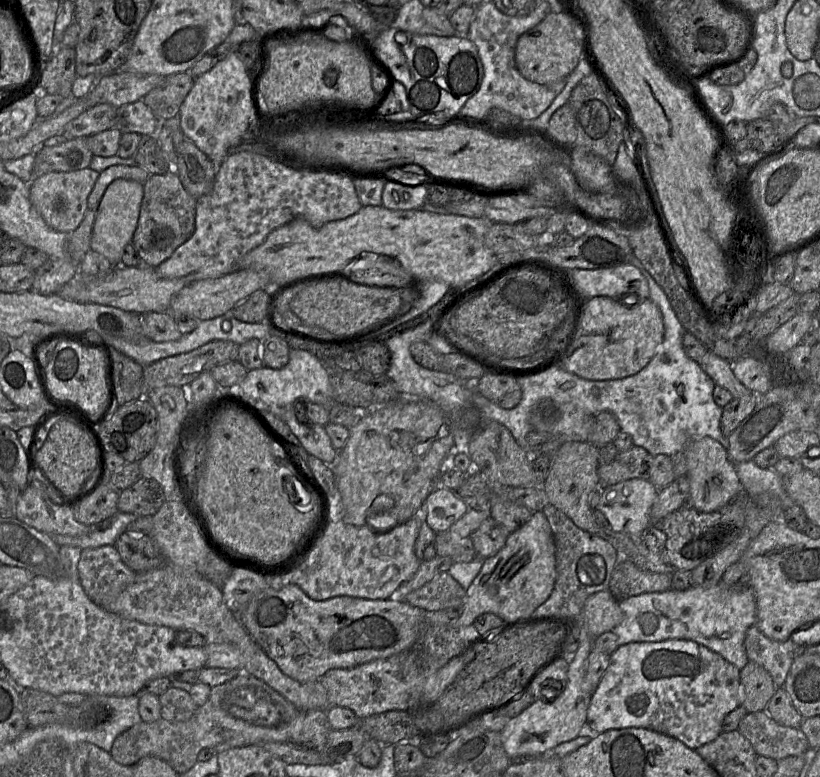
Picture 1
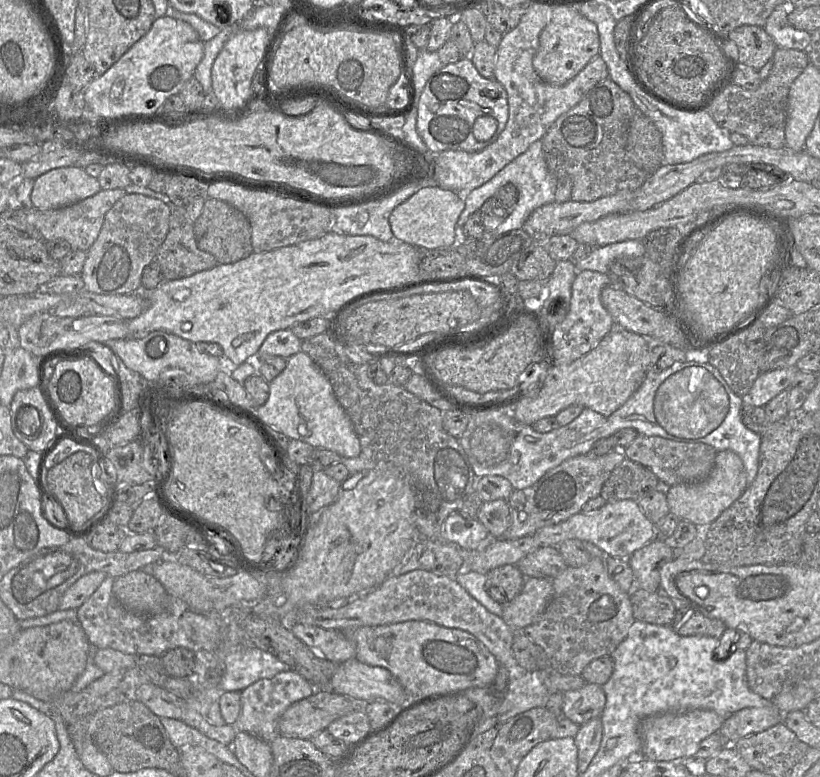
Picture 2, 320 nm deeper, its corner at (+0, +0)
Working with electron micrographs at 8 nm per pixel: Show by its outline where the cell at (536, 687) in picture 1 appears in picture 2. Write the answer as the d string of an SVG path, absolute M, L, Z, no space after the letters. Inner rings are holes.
M586 683L581 689L563 694L562 715L579 726L599 718L605 708L606 697L601 686Z

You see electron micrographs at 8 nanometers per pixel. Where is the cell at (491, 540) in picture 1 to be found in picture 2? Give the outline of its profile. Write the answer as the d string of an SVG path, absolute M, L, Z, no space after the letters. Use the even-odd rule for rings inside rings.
M513 564L496 567L488 571L486 577L486 591L501 605L520 594L526 579L518 566Z

